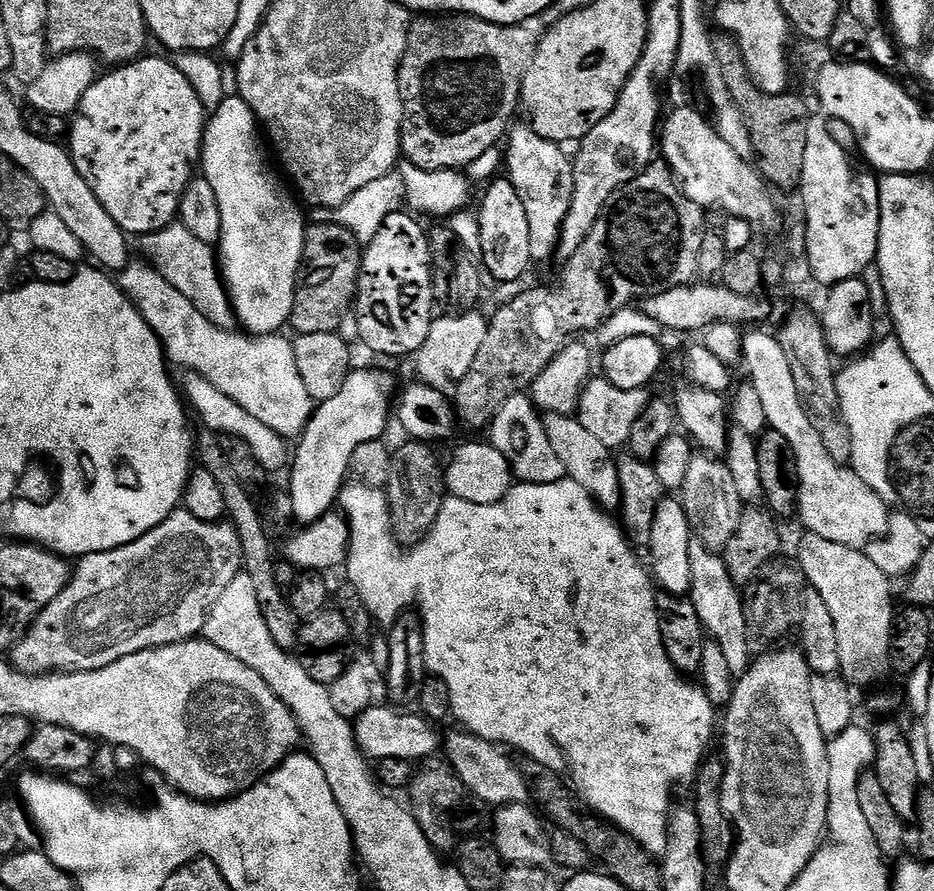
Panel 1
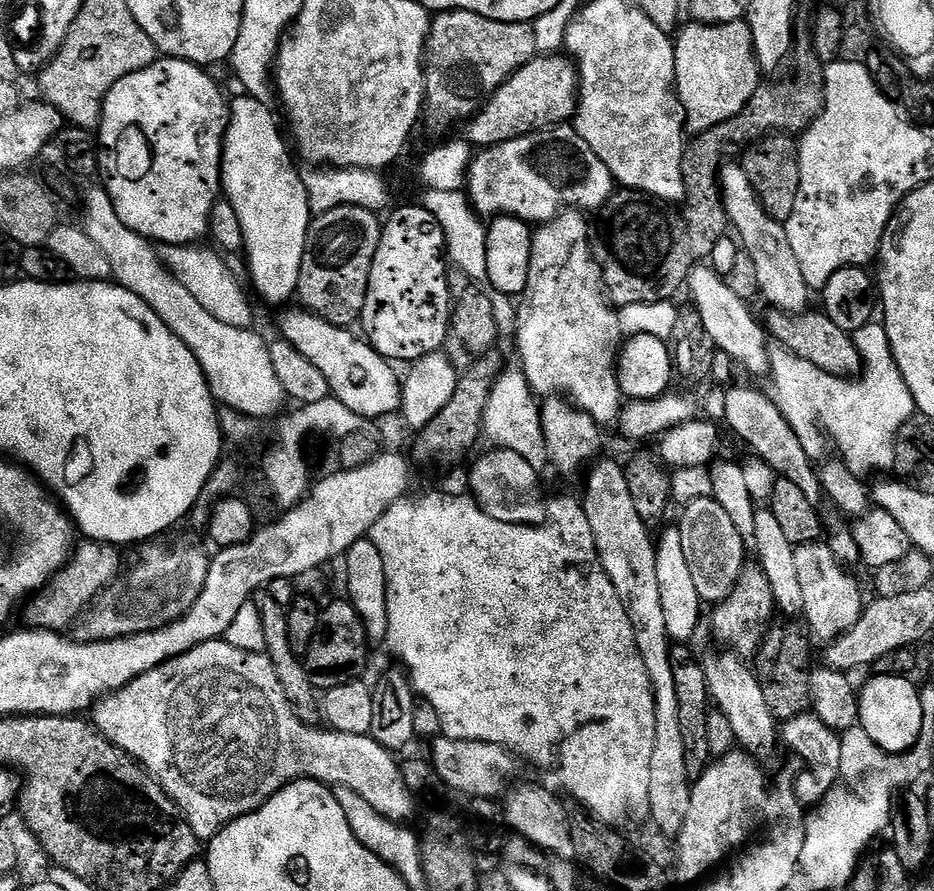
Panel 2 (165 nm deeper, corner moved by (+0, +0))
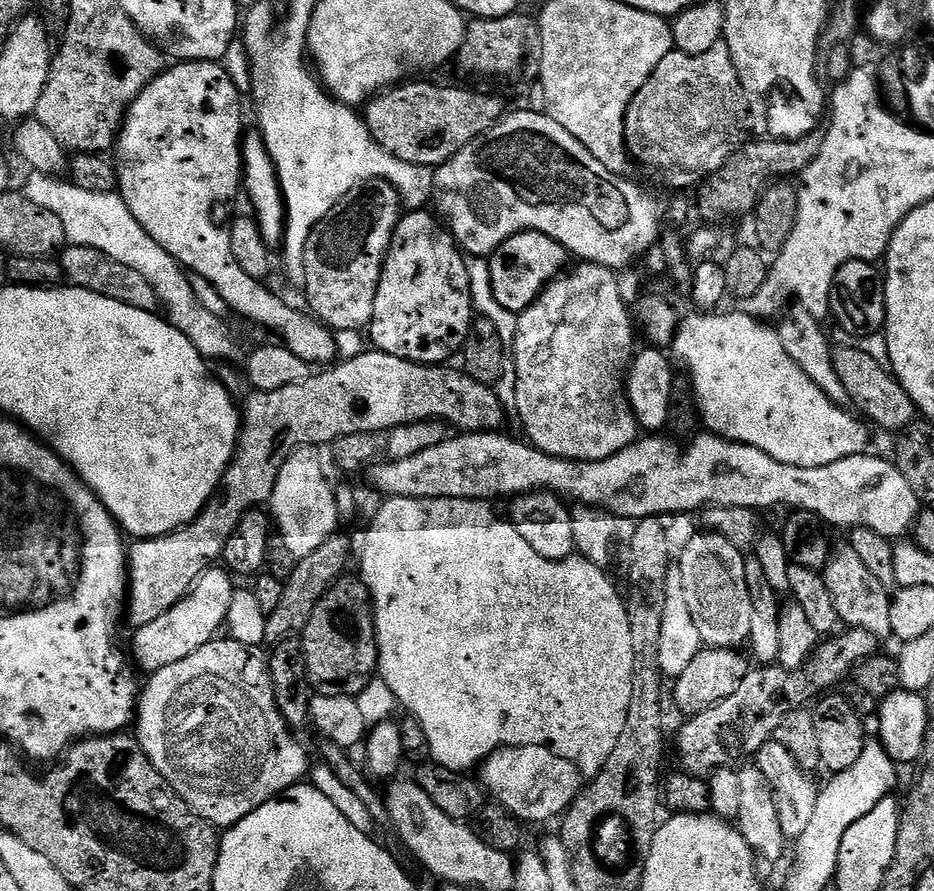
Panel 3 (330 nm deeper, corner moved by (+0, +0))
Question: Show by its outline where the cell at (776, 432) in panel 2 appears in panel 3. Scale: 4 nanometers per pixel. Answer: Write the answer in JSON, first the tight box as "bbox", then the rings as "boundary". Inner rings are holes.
{"bbox":[822,543,892,638],"boundary":[[[851,543],[835,545],[834,551],[828,557],[828,563],[822,569],[826,582],[826,590],[830,590],[830,598],[834,598],[834,610],[838,610],[841,621],[848,628],[861,628],[871,636],[886,638],[892,636],[890,626],[890,606],[892,596],[889,589],[884,588],[870,569],[858,558],[858,553],[852,549]]]}

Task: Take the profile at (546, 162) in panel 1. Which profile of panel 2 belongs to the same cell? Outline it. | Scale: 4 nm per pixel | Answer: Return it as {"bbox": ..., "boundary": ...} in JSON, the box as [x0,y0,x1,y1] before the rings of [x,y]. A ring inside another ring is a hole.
{"bbox":[514,209,624,426],"boundary":[[[565,209],[554,219],[548,221],[547,224],[541,225],[535,229],[531,246],[530,274],[527,275],[526,290],[520,297],[519,304],[517,305],[518,318],[514,339],[515,351],[518,354],[520,352],[518,363],[521,368],[524,369],[528,384],[537,397],[547,398],[553,394],[565,397],[571,400],[577,408],[582,409],[586,414],[590,414],[590,418],[594,418],[597,424],[601,426],[607,426],[607,424],[615,425],[617,421],[619,421],[622,411],[622,393],[620,383],[616,377],[616,362],[620,359],[620,349],[622,347],[624,335],[620,326],[619,313],[607,296],[601,268],[593,258],[591,246],[592,230],[589,221],[587,224],[583,216],[585,215],[579,209]]]}

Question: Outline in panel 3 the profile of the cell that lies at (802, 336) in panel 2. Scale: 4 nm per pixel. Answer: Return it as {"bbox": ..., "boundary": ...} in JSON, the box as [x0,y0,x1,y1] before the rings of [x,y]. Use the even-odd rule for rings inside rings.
{"bbox":[832,344,918,434],"boundary":[[[844,344],[840,348],[839,345],[833,351],[832,361],[834,370],[838,373],[838,379],[842,382],[842,386],[846,386],[851,407],[861,417],[869,416],[878,427],[885,428],[886,431],[892,432],[891,434],[899,433],[917,419],[918,409],[910,394],[906,394],[899,380],[885,365],[878,363],[868,353],[867,347],[855,348],[852,344]]]}

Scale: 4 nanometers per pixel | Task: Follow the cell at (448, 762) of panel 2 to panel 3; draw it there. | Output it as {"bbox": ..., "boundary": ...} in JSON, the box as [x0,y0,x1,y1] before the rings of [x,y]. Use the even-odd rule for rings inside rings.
{"bbox":[478,746,582,825],"boundary":[[[542,746],[499,748],[479,765],[478,779],[485,793],[495,803],[502,804],[521,822],[527,822],[529,825],[552,820],[555,816],[556,819],[563,817],[582,791],[582,777],[574,762]]]}

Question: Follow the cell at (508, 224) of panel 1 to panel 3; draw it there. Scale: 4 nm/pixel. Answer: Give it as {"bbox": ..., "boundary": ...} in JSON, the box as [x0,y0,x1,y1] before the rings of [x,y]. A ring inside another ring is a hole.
{"bbox":[488,232,570,314],"boundary":[[[519,232],[518,234],[514,234],[509,240],[497,246],[495,252],[492,253],[488,260],[494,298],[502,306],[514,313],[519,314],[524,312],[535,302],[544,288],[565,271],[566,266],[564,266],[564,263],[567,260],[570,260],[570,253],[561,244],[554,242],[554,238],[550,238],[546,234],[542,234],[541,232]]]}

